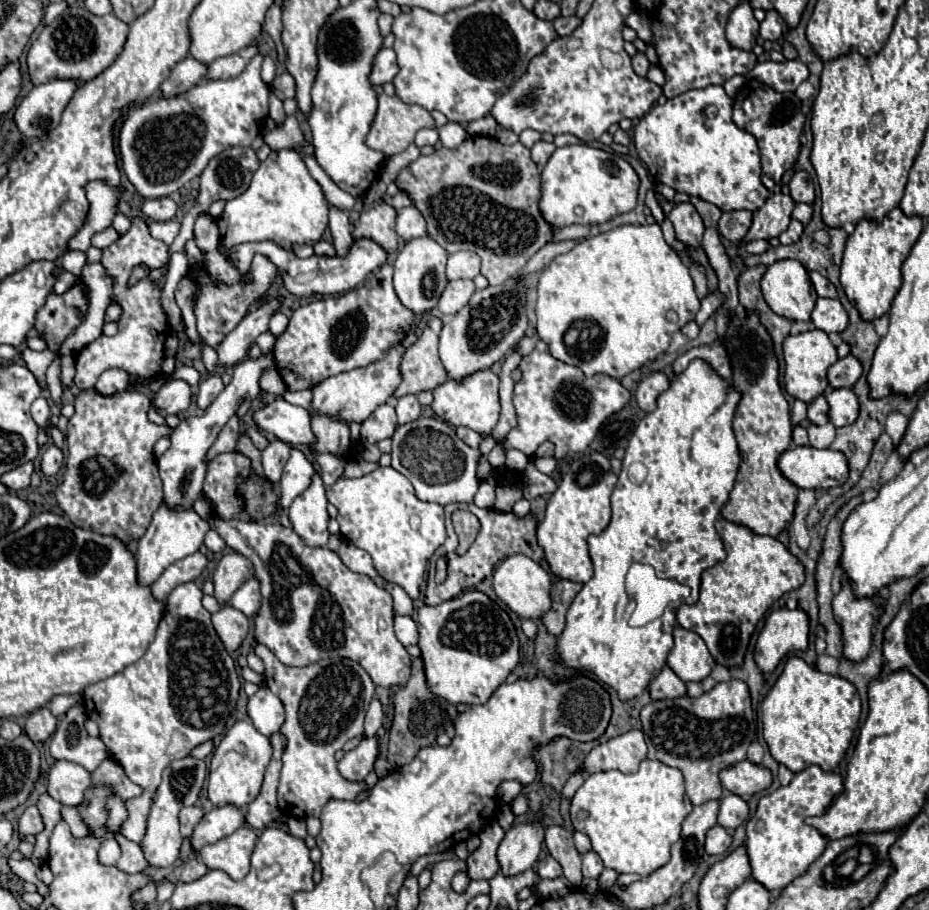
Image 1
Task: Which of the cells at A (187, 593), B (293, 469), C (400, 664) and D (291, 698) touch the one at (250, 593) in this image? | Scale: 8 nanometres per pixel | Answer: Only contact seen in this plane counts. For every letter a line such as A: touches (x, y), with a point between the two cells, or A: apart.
A: apart
B: apart
C: touches (260, 596)
D: apart

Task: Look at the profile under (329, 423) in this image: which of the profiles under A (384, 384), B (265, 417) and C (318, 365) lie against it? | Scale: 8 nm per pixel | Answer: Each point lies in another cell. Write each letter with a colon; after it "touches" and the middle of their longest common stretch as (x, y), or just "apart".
A: touches (330, 415)
B: touches (312, 429)
C: apart

